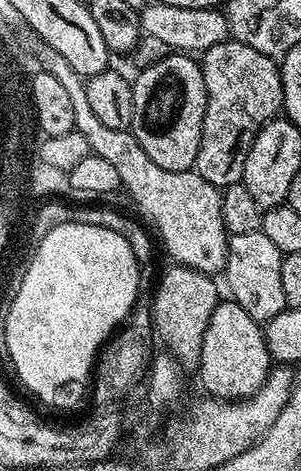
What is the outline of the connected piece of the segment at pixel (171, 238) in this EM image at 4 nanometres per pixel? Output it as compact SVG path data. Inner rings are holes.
M41 46L38 60L43 70L48 71L66 89L74 108L74 125L86 141L90 141L93 155L104 158L114 169L118 169L121 188L140 206L143 218L156 226L155 234L158 243L164 246L173 264L201 271L204 275L215 276L223 272L228 256L228 231L222 221L221 188L210 185L206 177L202 177L195 169L190 171L167 171L162 165L154 165L150 157L146 157L146 149L138 145L131 130L110 129L110 125L102 125L98 116L90 109L90 101L86 98L86 79L70 66L70 61L62 57L54 49Z

